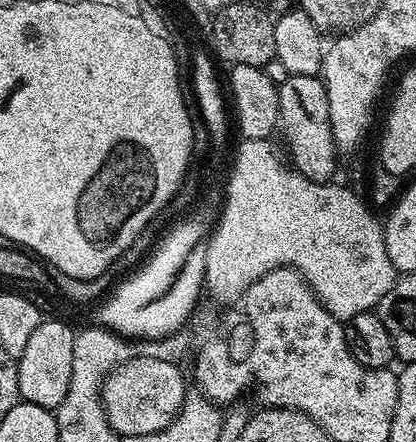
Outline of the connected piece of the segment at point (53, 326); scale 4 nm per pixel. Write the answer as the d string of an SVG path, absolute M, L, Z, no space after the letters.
M41 321L38 328L34 328L33 335L30 336L29 343L26 344L26 352L16 362L16 379L20 389L19 397L30 404L38 404L42 408L56 411L66 400L66 392L70 384L70 372L74 368L74 340L76 335L73 327L68 327L64 322Z

